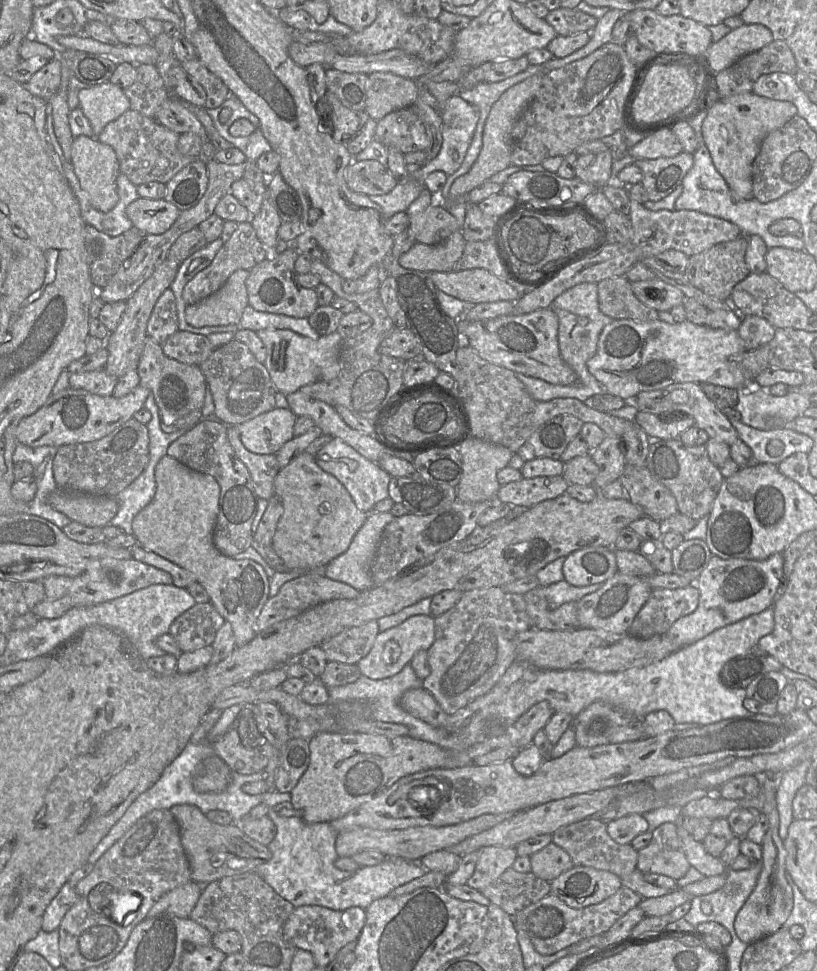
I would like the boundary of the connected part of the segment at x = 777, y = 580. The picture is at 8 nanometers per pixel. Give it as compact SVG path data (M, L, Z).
M775 553L765 560L722 559L712 555L707 567L694 583L699 590L697 609L675 621L666 636L680 649L694 644L719 628L770 607L782 582L782 554Z

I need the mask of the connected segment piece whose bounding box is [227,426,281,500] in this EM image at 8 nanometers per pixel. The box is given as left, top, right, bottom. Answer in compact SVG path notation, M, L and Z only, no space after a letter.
M237 426L228 427L227 437L237 457L249 470L256 495L270 500L274 496L274 480L281 469L277 456L249 451L242 443Z

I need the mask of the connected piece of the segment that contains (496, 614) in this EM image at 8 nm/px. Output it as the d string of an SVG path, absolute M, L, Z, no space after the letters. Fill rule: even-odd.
M500 586L464 591L451 609L435 617L435 638L427 650L429 675L420 687L428 691L441 709L452 715L488 692L516 660L516 638L530 628L524 595L505 592Z

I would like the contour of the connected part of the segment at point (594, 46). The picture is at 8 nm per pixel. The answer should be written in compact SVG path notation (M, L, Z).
M610 9L606 14L598 19L595 28L590 33L589 42L579 50L563 58L553 58L543 64L536 65L539 69L544 69L542 74L546 74L551 70L561 68L573 61L584 58L597 50L602 45L609 43L612 40L612 30L616 21L624 13L618 9Z

